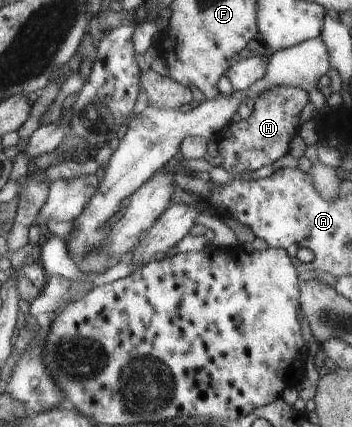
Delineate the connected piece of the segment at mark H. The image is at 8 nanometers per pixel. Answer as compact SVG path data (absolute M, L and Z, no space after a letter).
M277 85L263 91L256 97L253 110L247 119L231 121L218 133L215 142L217 153L221 155L220 166L227 173L241 174L269 165L287 153L289 142L292 141L291 137L298 133L297 117L305 103L307 103L307 95L301 87Z

